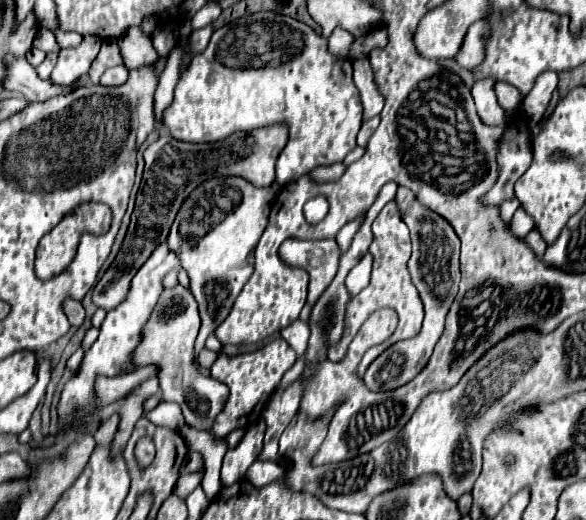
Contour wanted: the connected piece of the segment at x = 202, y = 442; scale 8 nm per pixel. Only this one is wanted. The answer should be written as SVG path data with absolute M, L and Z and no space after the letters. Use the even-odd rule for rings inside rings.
M185 424L180 430L180 434L185 440L189 450L202 454L205 465L205 477L203 477L203 491L209 501L217 497L221 489L219 481L219 471L221 471L221 461L223 455L227 453L227 445L223 439L211 435L209 431L201 431Z

